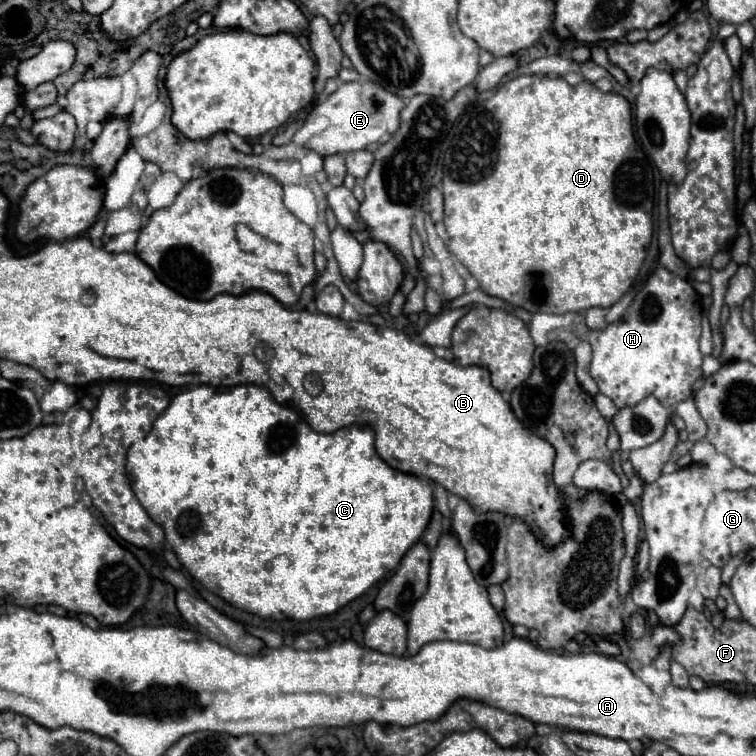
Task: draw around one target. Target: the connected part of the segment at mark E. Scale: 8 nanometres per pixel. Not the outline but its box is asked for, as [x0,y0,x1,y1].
[305,80,405,156]

